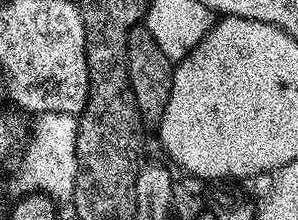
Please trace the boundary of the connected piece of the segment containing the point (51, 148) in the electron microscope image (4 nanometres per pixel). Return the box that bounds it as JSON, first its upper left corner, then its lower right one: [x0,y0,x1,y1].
[17,112,77,202]

